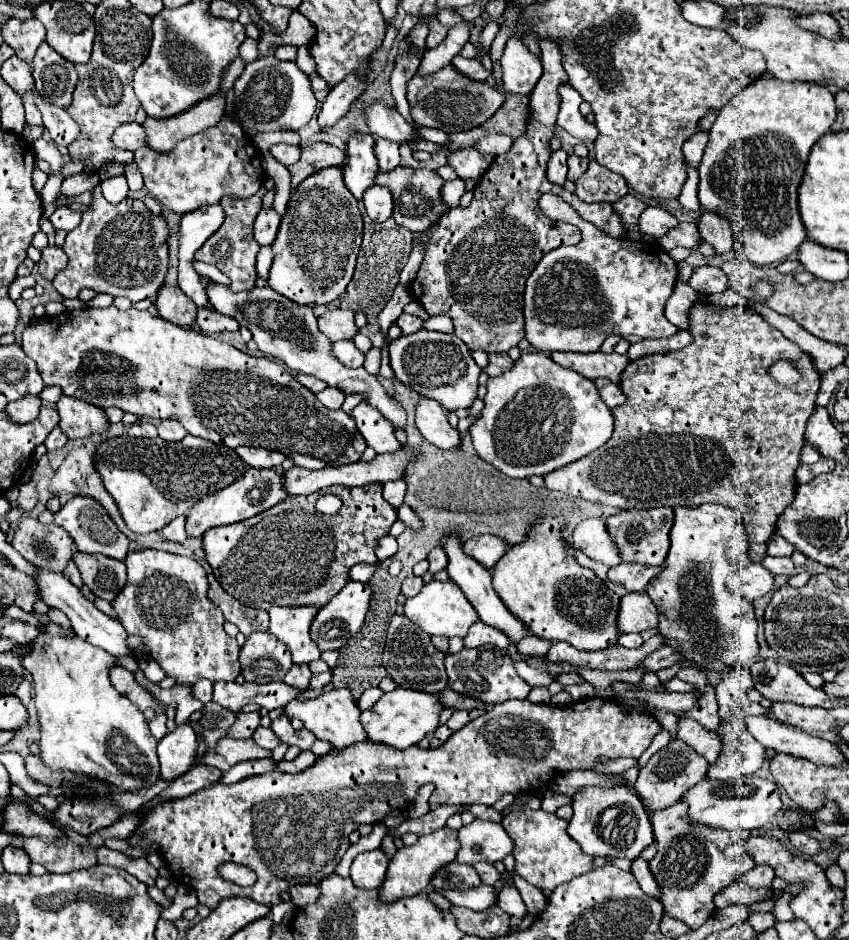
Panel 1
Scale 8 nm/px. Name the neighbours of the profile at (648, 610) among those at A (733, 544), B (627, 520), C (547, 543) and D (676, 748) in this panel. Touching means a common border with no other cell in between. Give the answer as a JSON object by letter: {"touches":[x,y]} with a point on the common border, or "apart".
{"A":{"touches":[655,607]},"B":"apart","C":{"touches":[617,616]},"D":"apart"}

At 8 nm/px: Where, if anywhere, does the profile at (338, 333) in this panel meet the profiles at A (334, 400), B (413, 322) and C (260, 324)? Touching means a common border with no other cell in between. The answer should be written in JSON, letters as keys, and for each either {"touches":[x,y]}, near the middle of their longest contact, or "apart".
{"A":"apart","B":"apart","C":{"touches":[322,331]}}

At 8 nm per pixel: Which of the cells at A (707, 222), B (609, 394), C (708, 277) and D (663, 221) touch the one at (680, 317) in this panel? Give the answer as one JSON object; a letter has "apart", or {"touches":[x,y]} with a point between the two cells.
{"A":"apart","B":"apart","C":{"touches":[693,288]},"D":"apart"}

